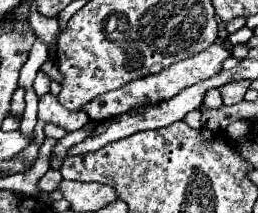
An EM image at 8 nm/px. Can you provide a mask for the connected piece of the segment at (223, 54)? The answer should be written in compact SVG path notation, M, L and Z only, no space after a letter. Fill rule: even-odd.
M213 44L209 46L207 50L203 50L201 54L195 54L193 58L187 58L187 60L181 60L157 74L151 74L151 76L145 76L145 78L139 78L139 80L133 80L113 92L105 92L105 94L99 94L97 98L93 98L93 102L87 102L83 106L83 112L89 114L91 120L95 122L101 122L101 120L109 120L113 116L119 116L123 112L129 112L129 110L135 110L139 106L149 106L149 104L157 104L157 102L163 102L163 100L169 100L173 98L177 92L181 92L185 86L193 86L197 82L203 82L207 78L211 78L213 74L217 74L221 70L221 62L225 58L229 58L231 52L225 44Z

